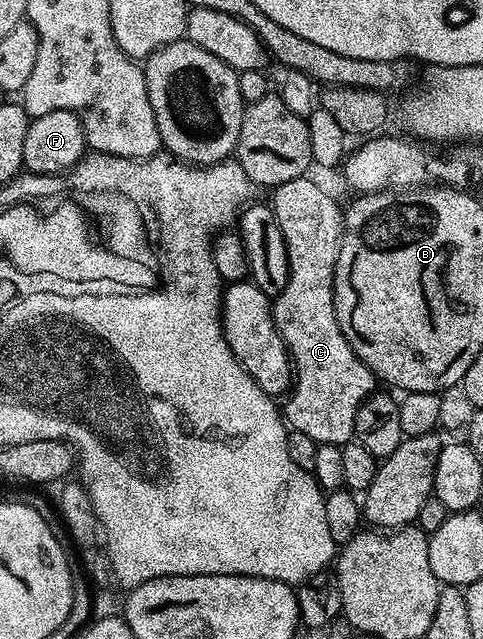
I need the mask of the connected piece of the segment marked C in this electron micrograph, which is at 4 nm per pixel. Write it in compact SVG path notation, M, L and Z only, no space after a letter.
M311 176L294 178L276 186L272 194L275 195L269 199L269 205L277 216L277 224L281 224L289 256L289 280L282 292L273 299L275 327L285 340L293 367L293 381L285 398L287 403L282 403L281 413L291 430L305 432L305 436L309 436L320 446L341 448L355 437L357 408L361 408L365 399L377 390L375 373L360 360L353 348L349 348L349 340L345 340L337 324L335 269L339 255L339 237L343 235L345 210L342 205L339 207L334 196L329 191L322 190Z

